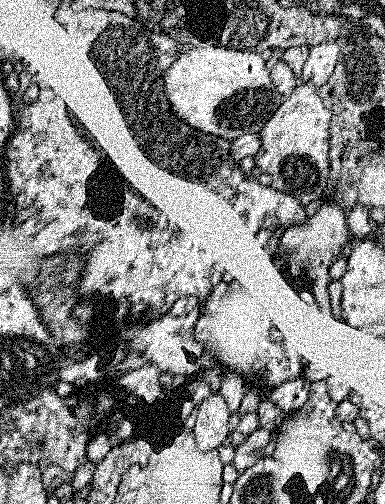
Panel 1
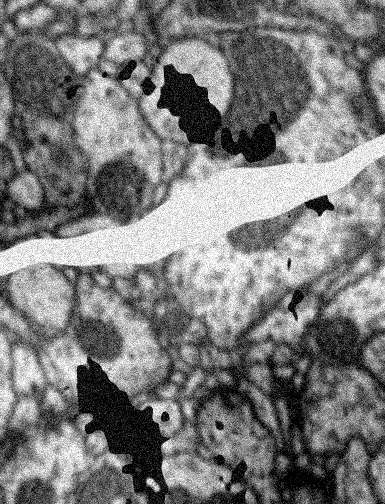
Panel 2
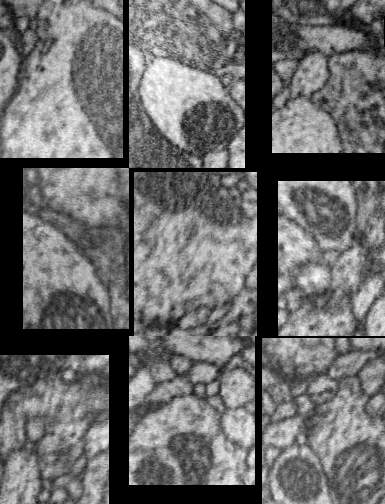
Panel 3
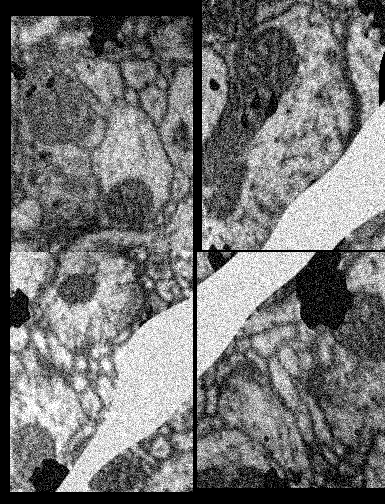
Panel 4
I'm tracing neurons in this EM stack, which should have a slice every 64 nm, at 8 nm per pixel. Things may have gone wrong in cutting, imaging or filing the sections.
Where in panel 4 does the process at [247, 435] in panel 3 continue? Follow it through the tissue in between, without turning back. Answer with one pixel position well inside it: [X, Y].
[188, 440]

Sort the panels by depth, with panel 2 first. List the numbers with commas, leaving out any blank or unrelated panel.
2, 4, 1, 3

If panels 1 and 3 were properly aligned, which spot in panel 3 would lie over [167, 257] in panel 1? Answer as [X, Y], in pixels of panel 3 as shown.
[179, 268]

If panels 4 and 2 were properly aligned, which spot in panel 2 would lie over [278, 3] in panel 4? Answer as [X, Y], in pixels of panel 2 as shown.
[283, 14]

